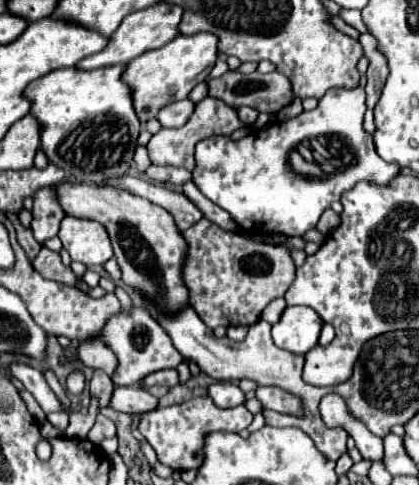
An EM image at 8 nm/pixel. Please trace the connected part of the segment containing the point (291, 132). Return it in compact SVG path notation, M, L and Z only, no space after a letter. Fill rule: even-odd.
M330 89L326 95L318 101L318 107L314 111L302 111L298 117L288 119L288 121L276 121L268 129L262 131L252 131L246 137L232 141L230 137L208 137L202 139L196 145L196 169L192 171L196 187L218 207L230 213L230 217L236 221L236 225L242 231L256 233L256 235L274 235L274 233L284 233L284 235L302 235L308 229L314 229L318 223L318 217L330 207L332 201L338 201L340 195L348 189L352 189L358 181L368 181L374 185L388 185L398 173L400 167L398 163L388 163L380 159L376 153L372 135L364 131L364 89ZM324 135L330 141L334 141L334 171L332 175L320 179L320 177L304 177L298 173L292 173L288 167L288 155L290 151L308 137L318 137Z

